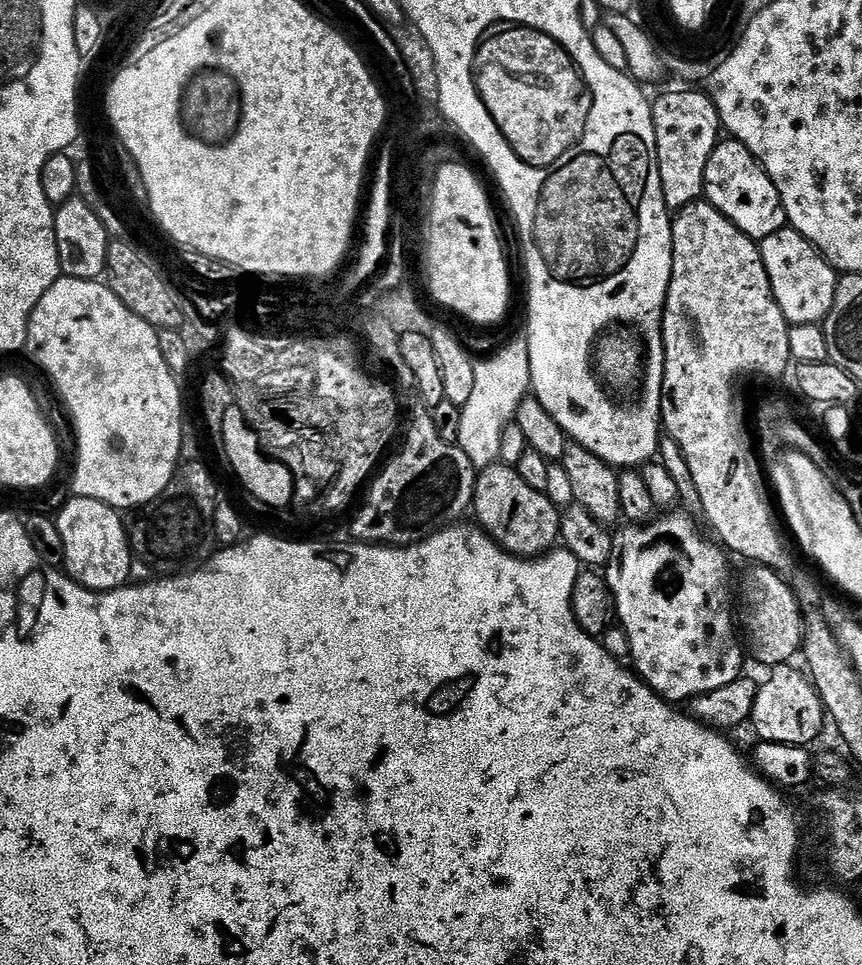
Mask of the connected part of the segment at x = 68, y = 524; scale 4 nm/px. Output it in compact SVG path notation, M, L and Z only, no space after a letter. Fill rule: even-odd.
M72 496L54 519L64 547L63 567L76 583L92 592L109 592L129 583L134 553L121 513L101 500Z

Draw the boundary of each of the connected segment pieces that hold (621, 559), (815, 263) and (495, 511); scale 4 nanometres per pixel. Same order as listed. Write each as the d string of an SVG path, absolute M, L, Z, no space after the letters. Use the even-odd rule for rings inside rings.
M669 511L647 522L632 522L627 525L629 528L617 527L606 565L614 612L628 635L628 648L632 651L631 667L653 692L672 702L684 702L703 692L718 690L742 676L740 648L732 629L734 612L728 609L729 557L715 543L712 545L696 529L695 522L680 511Z
M785 226L770 238L759 241L762 262L770 278L770 286L782 314L789 325L817 324L827 318L838 283L838 273L820 252L791 226Z
M491 464L477 475L471 511L476 512L475 523L484 533L512 556L543 556L560 540L561 509L545 493L526 486L515 467L507 464Z

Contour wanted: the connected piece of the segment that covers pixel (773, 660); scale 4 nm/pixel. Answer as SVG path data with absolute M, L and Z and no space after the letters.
M752 566L749 567L752 568L749 570L748 573L745 574L744 577L740 580L740 612L738 608L738 616L740 619L740 616L742 619L744 619L744 632L746 635L748 635L748 648L750 651L752 651L752 656L754 659L757 660L760 664L768 664L767 666L784 666L789 663L788 660L791 658L792 655L799 653L801 651L803 642L804 642L804 630L806 627L806 616L803 616L802 613L800 613L800 606L802 606L802 600L796 596L795 591L789 583L789 581L783 580L782 577L780 577L777 572L773 568L766 568L763 566Z

